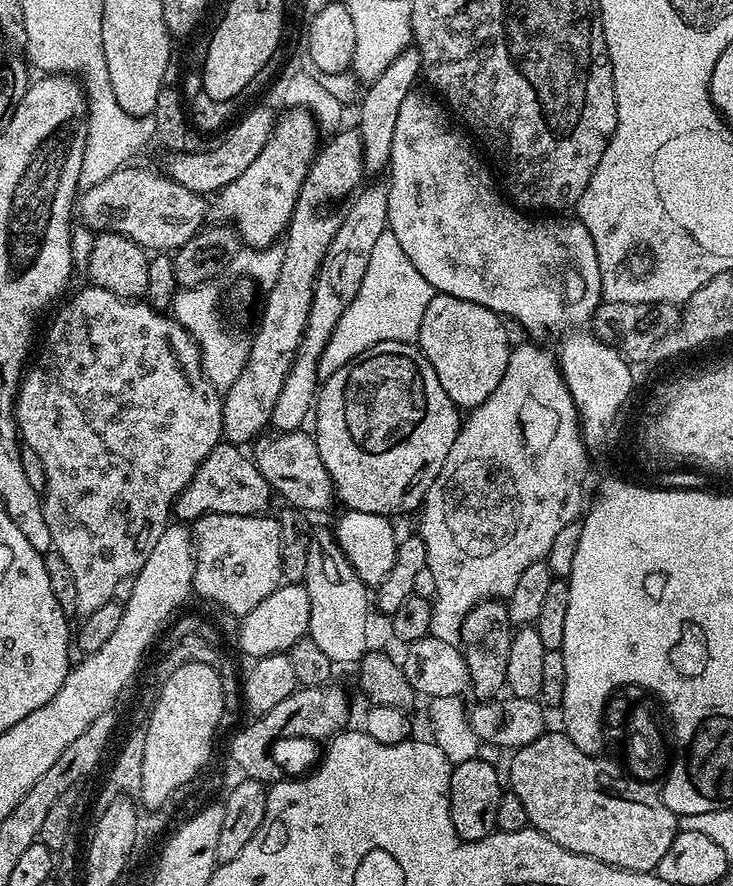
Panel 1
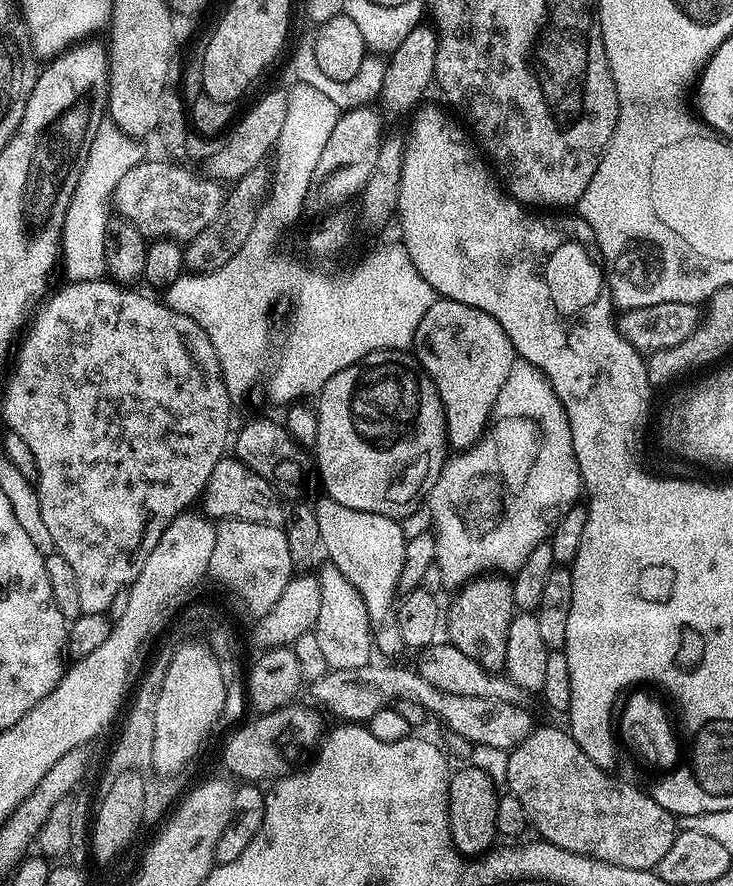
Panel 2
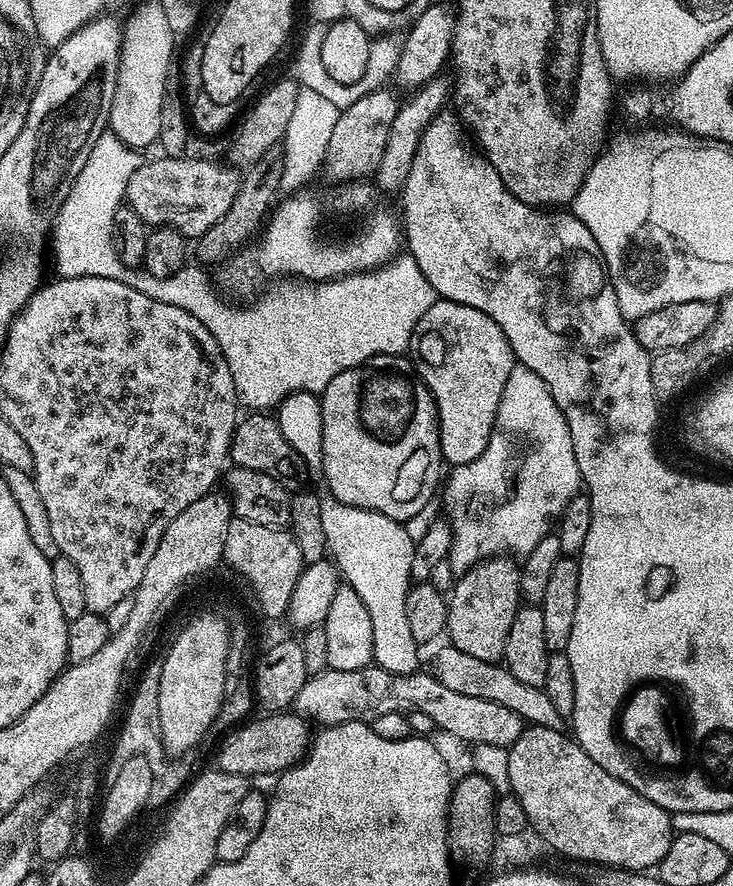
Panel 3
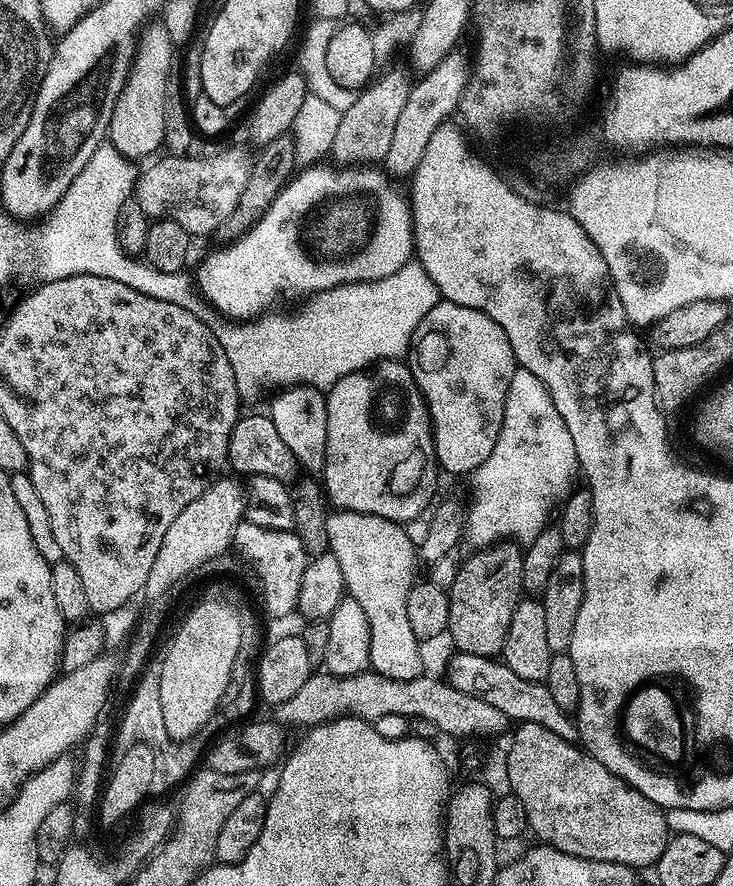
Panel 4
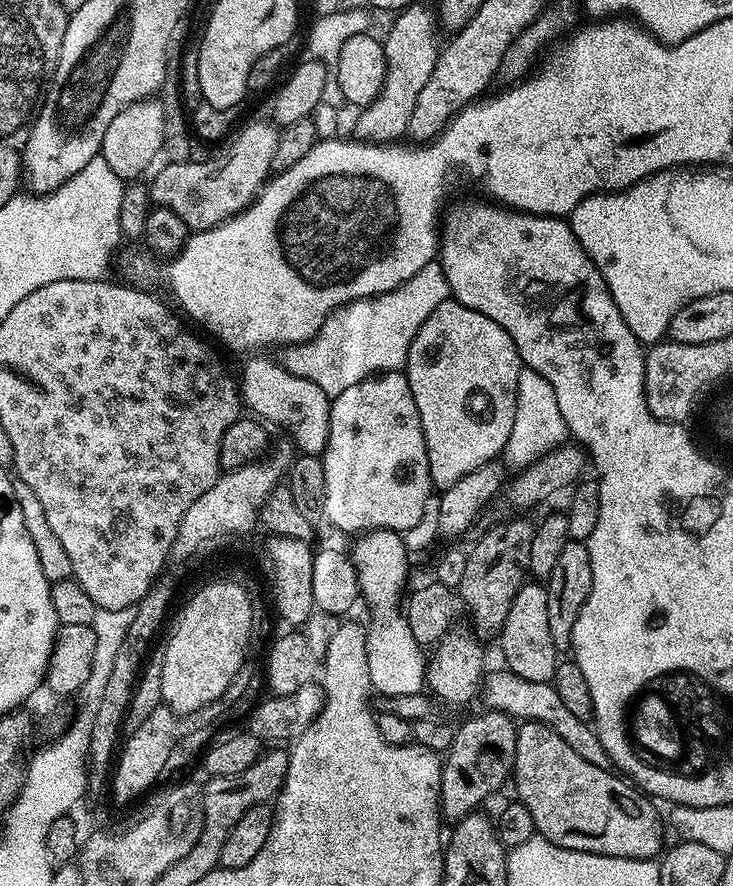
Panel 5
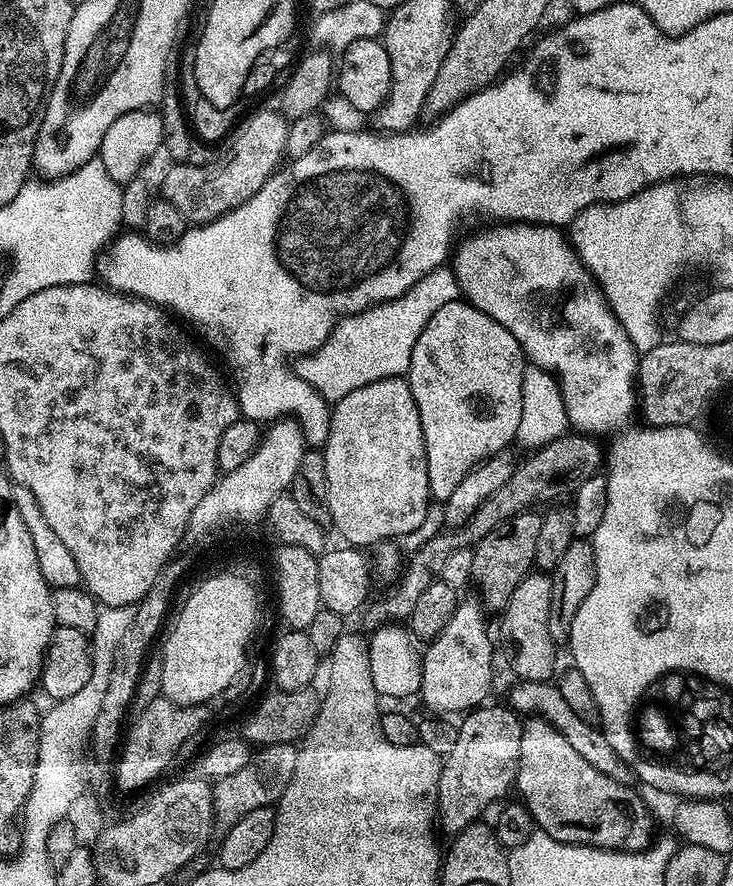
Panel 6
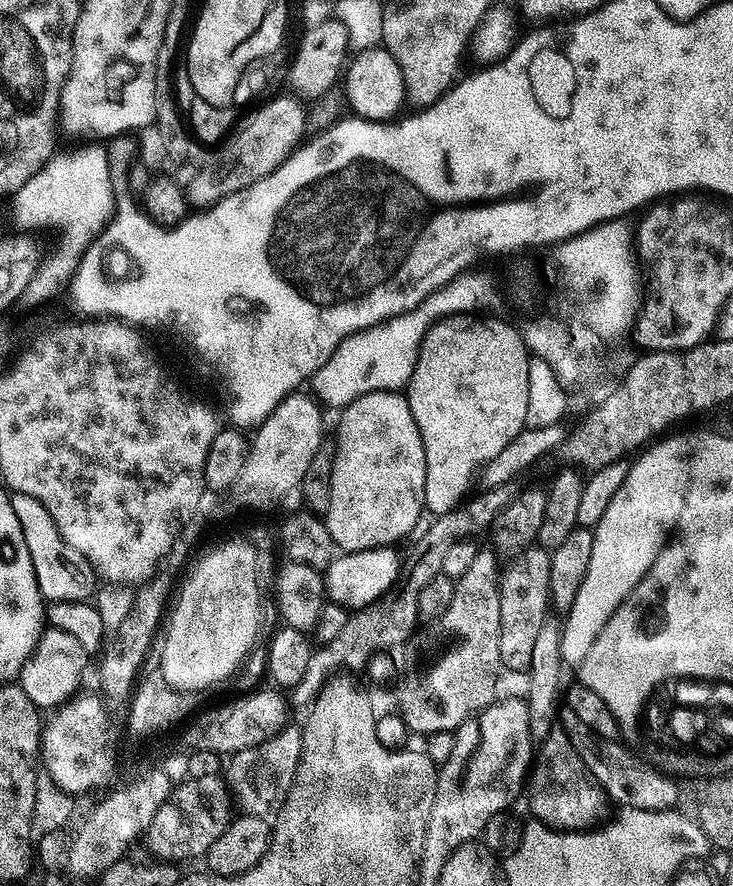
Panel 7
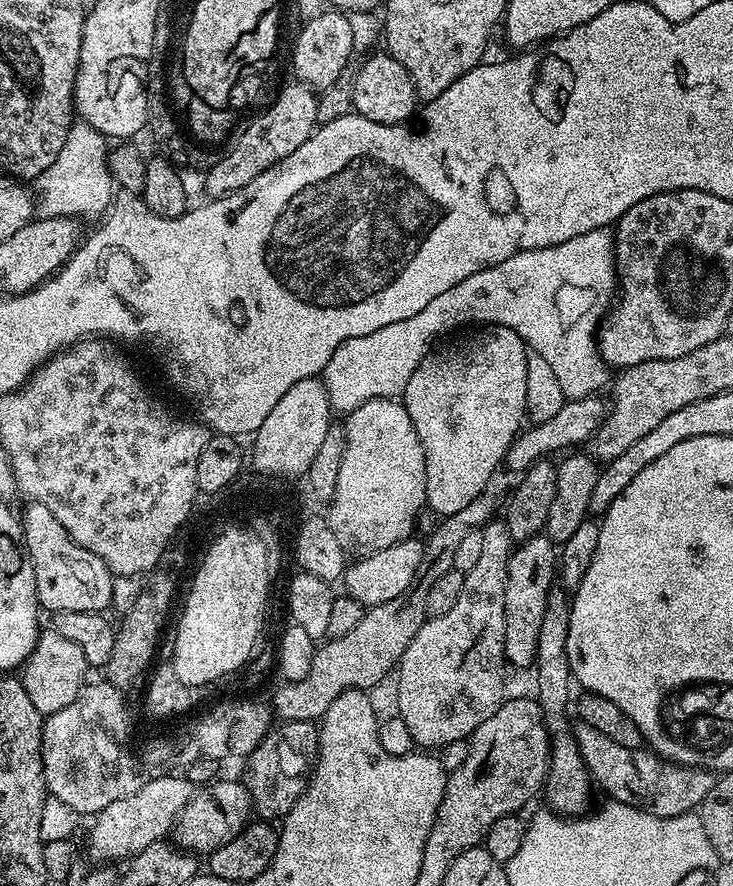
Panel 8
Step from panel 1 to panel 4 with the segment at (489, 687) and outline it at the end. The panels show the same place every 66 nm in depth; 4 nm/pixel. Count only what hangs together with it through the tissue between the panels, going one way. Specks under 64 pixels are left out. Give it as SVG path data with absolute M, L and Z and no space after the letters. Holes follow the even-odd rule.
M514 539L501 540L481 547L472 557L465 559L458 570L458 578L454 578L454 586L447 589L450 602L450 618L447 635L456 643L456 652L478 654L479 656L499 657L504 650L506 634L510 630L510 618L514 618L514 610L519 606L524 583L522 582L522 562L524 548Z

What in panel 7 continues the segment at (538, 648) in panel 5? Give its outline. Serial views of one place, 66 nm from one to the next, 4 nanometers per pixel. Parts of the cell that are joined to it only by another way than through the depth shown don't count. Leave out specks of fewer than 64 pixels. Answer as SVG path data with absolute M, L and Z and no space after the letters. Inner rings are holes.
M539 546L527 548L511 561L512 566L499 577L500 582L500 662L512 672L527 673L535 660L534 642L538 632L550 616L551 560L549 549Z

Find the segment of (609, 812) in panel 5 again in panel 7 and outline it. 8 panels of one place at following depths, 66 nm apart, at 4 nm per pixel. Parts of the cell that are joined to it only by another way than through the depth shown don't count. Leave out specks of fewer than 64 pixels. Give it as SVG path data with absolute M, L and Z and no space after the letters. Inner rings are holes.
M549 618L545 620L542 630L538 632L538 642L534 642L535 660L532 661L530 669L530 677L532 681L528 684L528 696L526 695L526 703L528 706L528 717L530 718L530 730L533 737L540 738L544 736L544 741L539 741L538 751L534 756L534 763L530 769L530 783L526 788L526 800L528 796L528 804L532 807L531 815L537 820L541 820L548 828L555 828L561 832L586 832L595 829L608 812L610 800L605 795L603 788L596 783L588 774L588 766L584 762L579 750L574 747L572 740L568 737L567 732L558 724L558 703L556 699L561 699L562 684L560 688L560 675L563 674L564 668L566 672L566 661L562 650L560 649L560 637L562 635L562 624L558 619Z

